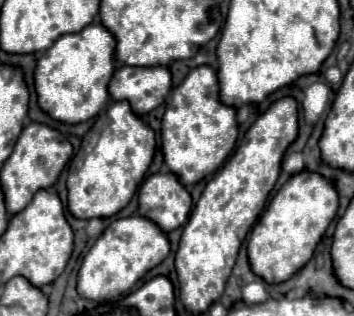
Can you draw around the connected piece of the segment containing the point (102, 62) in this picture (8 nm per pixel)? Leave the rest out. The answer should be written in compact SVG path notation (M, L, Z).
M100 22L88 24L78 34L66 34L56 40L52 48L42 52L38 58L34 86L38 94L38 104L54 120L66 124L86 122L98 116L110 104L108 82L114 74L116 38Z

